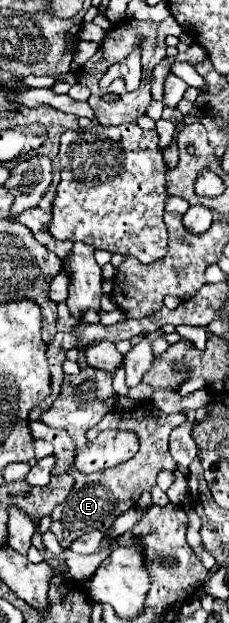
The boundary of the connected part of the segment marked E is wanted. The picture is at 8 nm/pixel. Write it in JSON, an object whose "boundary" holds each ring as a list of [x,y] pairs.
{"boundary":[[[148,401],[138,405],[138,409],[120,413],[120,419],[126,419],[128,421],[126,429],[132,429],[138,435],[140,449],[130,461],[120,463],[116,469],[110,469],[108,473],[80,475],[80,471],[74,471],[74,467],[70,467],[68,473],[74,477],[74,487],[68,499],[52,511],[52,533],[56,535],[62,547],[68,547],[74,539],[88,531],[106,531],[120,513],[138,503],[140,493],[150,491],[154,487],[156,475],[160,471],[176,469],[176,461],[168,451],[168,437],[176,427],[186,423],[184,413],[166,415],[152,401]]]}

